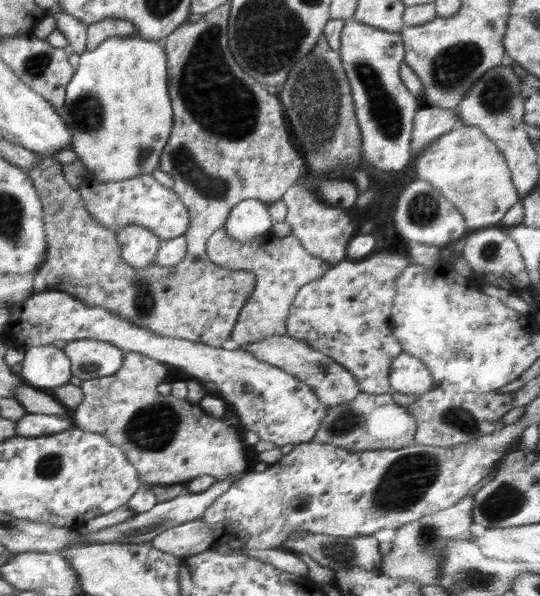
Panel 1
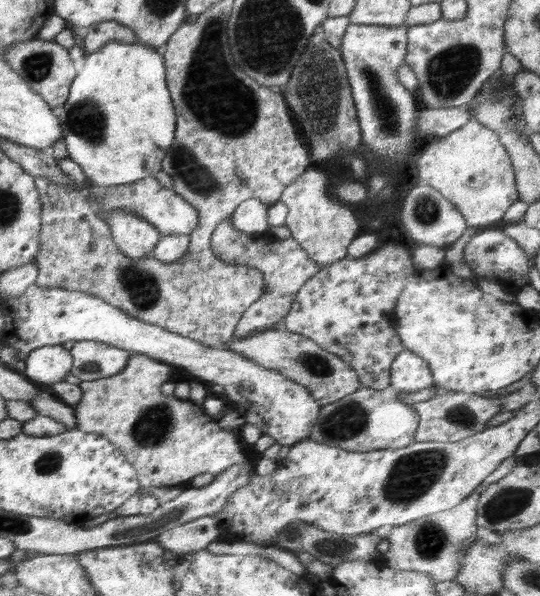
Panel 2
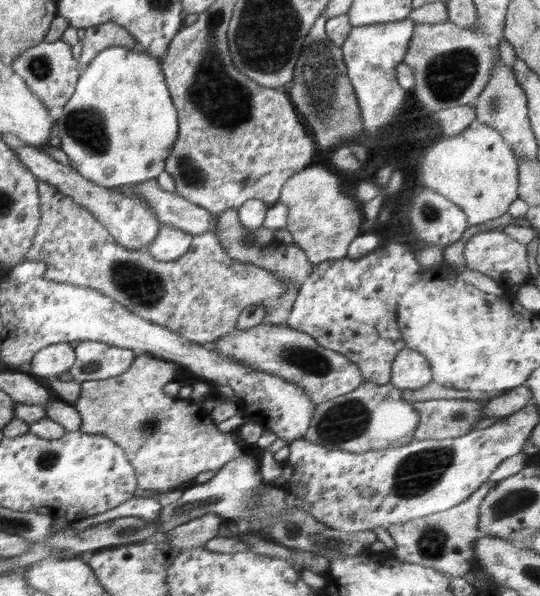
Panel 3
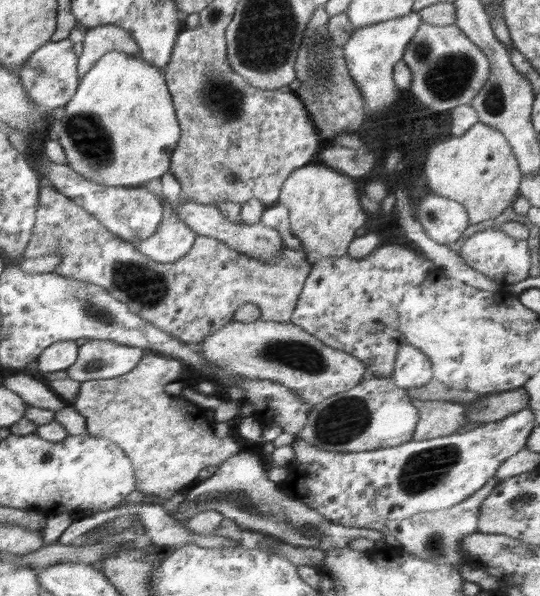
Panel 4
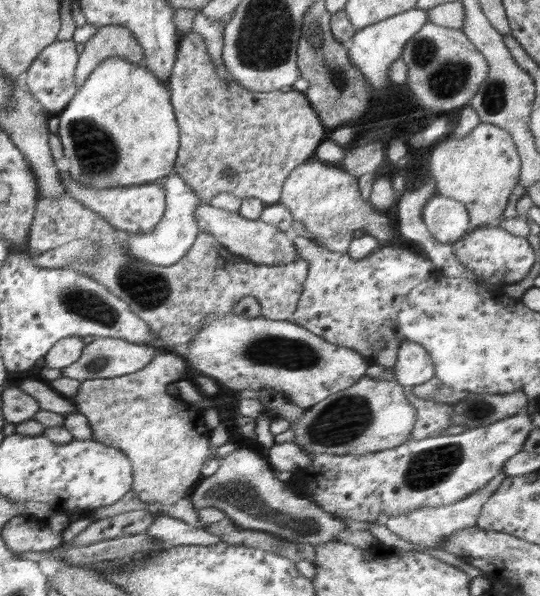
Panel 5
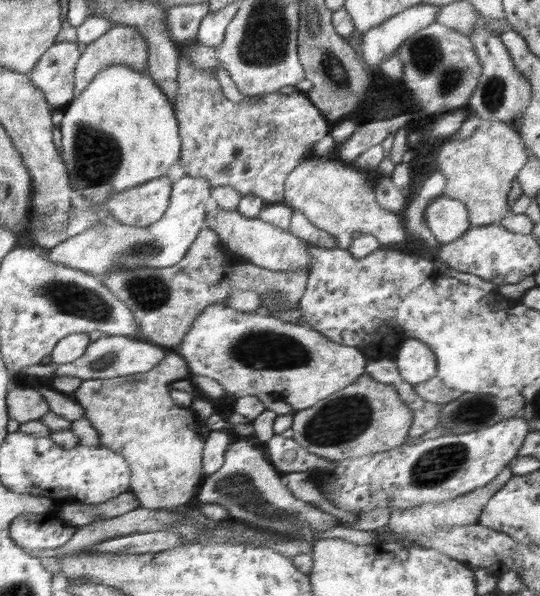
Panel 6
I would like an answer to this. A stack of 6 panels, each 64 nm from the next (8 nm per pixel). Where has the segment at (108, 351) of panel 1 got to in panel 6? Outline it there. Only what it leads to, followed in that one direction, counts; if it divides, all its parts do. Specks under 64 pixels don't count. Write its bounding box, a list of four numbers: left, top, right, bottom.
[52,335,169,380]

